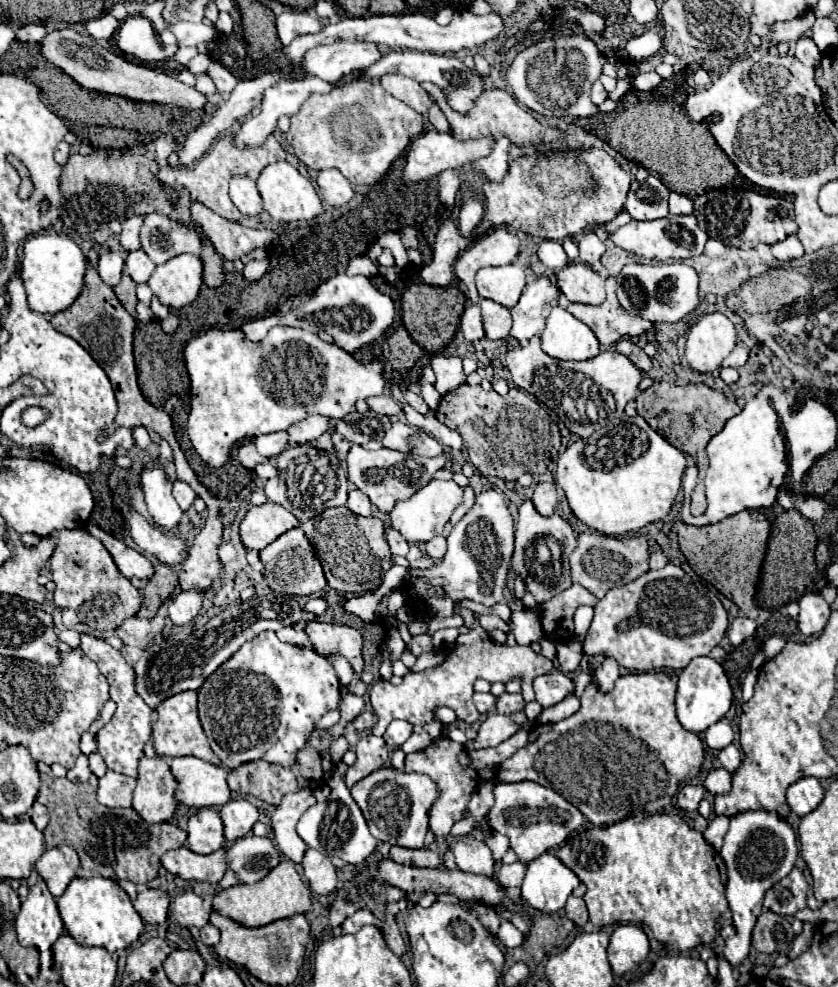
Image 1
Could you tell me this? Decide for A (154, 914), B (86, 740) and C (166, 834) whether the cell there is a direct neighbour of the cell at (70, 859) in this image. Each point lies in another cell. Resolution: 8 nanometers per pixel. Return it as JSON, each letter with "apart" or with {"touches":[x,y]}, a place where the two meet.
{"A":"apart","B":"apart","C":{"touches":[75,852]}}

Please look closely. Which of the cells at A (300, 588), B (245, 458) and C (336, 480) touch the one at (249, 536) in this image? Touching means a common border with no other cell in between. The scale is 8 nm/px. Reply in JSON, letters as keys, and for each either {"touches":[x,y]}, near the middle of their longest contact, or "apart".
{"A":{"touches":[279,536]},"B":"apart","C":{"touches":[286,509]}}

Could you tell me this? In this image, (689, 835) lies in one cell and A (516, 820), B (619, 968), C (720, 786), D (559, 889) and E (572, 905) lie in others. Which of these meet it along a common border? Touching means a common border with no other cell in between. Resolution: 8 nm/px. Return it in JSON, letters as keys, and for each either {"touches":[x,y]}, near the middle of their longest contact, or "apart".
{"A":{"touches":[566,838]},"B":{"touches":[629,923]},"C":"apart","D":{"touches":[567,866]},"E":{"touches":[586,907]}}

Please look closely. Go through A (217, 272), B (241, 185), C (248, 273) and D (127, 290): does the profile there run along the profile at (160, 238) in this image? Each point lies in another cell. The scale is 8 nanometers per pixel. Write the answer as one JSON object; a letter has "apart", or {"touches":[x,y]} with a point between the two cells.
{"A":{"touches":[201,245]},"B":"apart","C":"apart","D":"apart"}

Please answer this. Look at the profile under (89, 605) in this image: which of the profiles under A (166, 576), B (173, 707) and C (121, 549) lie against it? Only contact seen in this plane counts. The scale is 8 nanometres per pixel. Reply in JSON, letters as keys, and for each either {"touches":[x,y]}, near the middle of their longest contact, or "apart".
{"A":{"touches":[141,602]},"B":"apart","C":{"touches":[109,553]}}

